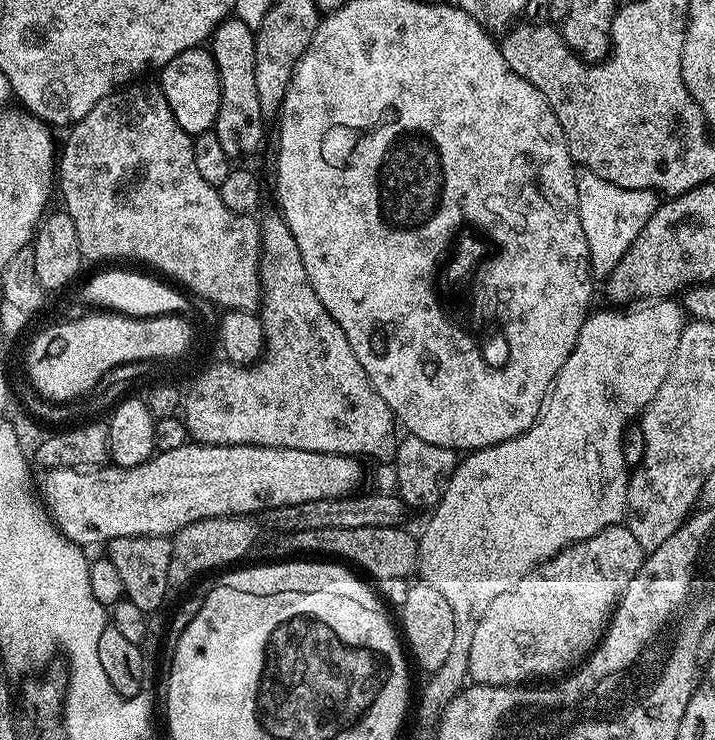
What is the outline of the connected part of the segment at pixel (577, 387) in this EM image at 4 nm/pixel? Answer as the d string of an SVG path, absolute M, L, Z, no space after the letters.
M672 298L638 300L623 306L608 307L612 308L604 308L601 312L593 311L585 318L582 330L574 342L574 348L570 350L566 362L562 362L562 370L558 370L547 396L544 397L544 406L540 410L540 416L537 418L536 423L530 426L530 430L526 430L521 436L515 436L512 440L467 453L457 463L455 472L449 477L442 493L440 493L438 503L431 509L432 517L429 518L424 533L419 533L419 579L425 584L434 586L434 590L438 590L438 594L442 594L442 598L446 598L450 610L454 610L454 643L450 646L450 654L446 657L446 662L442 662L442 666L438 666L438 670L434 670L425 679L428 681L425 682L424 693L420 696L420 716L424 720L439 721L445 704L449 704L465 687L466 681L469 679L470 646L474 642L474 633L478 631L478 622L482 622L486 610L490 610L490 602L494 602L494 598L498 598L498 594L513 588L537 564L542 564L549 557L556 556L557 553L564 548L568 548L571 544L577 544L602 530L613 528L615 524L621 523L628 515L628 478L630 470L622 458L624 429L629 427L630 422L635 421L643 413L645 406L651 402L654 394L658 392L658 386L662 386L662 382L672 365L674 354L678 350L678 338L682 338L686 313L684 308Z

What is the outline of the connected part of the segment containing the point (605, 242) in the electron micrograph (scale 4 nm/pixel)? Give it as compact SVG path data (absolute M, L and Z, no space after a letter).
M584 169L577 173L576 189L579 217L582 221L583 234L586 235L588 260L591 262L593 275L606 278L649 221L650 215L660 203L659 195L651 189L630 190L628 187L614 186L613 183L598 178L592 171Z

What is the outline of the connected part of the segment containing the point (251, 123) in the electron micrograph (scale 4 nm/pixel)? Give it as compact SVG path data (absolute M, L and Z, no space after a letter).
M235 18L222 21L210 37L210 51L220 78L220 105L214 130L218 134L218 142L222 142L222 150L233 158L258 151L264 140L266 118L262 114L262 102L258 102L258 85L254 79L255 45L253 28Z

